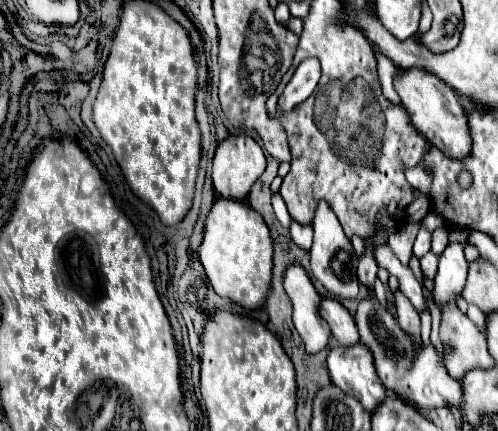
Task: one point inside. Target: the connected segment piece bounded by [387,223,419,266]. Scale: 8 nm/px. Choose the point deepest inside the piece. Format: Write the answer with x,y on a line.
402,244

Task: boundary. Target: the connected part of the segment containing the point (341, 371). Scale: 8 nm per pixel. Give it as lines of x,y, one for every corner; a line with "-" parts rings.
363,344
331,348
327,366
331,382
347,396
357,398
365,410
373,412
373,408
387,396
385,386
375,372
373,356

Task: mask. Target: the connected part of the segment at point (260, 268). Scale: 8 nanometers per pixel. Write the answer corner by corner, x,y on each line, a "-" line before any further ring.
219,198
207,214
205,238
199,246
199,260
213,290
243,308
261,308
271,284
271,258
273,240
263,216
245,202

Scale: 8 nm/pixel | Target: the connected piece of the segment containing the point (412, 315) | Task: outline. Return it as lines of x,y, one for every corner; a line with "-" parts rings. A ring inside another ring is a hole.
395,292
395,306
397,306
397,320
399,326
413,336
413,340
419,344
419,312
413,308
413,304
403,296
401,292

